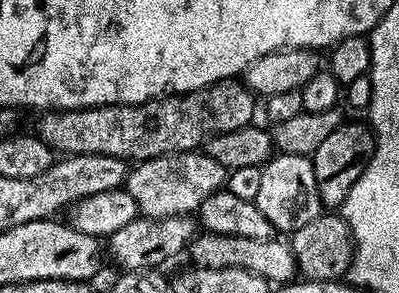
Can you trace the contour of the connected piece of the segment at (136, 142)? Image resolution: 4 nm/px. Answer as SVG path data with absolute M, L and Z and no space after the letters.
M237 79L228 81L216 81L214 85L208 85L202 89L196 89L190 93L179 93L176 95L166 95L151 101L144 101L141 105L96 105L93 109L62 109L60 111L45 111L40 114L41 117L37 121L36 136L43 139L43 143L47 143L58 154L76 155L78 153L98 153L99 155L111 155L112 157L122 157L127 163L136 163L138 161L146 161L152 157L166 157L169 153L192 153L200 150L204 146L208 137L215 136L216 133L223 131L235 131L239 127L250 124L254 120L253 112L259 109L259 101L254 92L244 83Z

